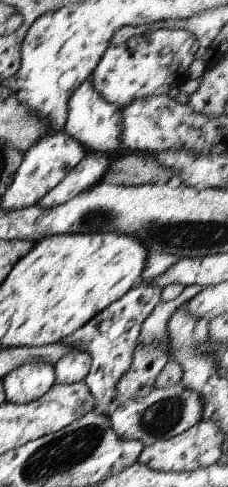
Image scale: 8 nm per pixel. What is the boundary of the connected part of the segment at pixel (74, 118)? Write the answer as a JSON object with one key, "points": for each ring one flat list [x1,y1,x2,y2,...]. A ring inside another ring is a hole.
{"points":[[89,78,69,96,67,117,63,131,77,140,88,152,108,156,110,152,122,148,119,136,122,132,121,110,118,105,106,102,103,96,90,84]]}

